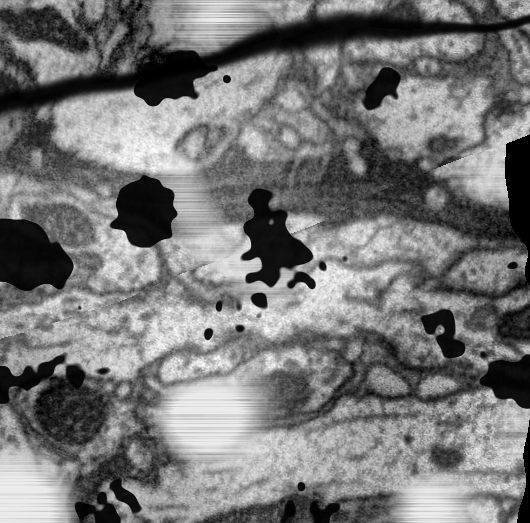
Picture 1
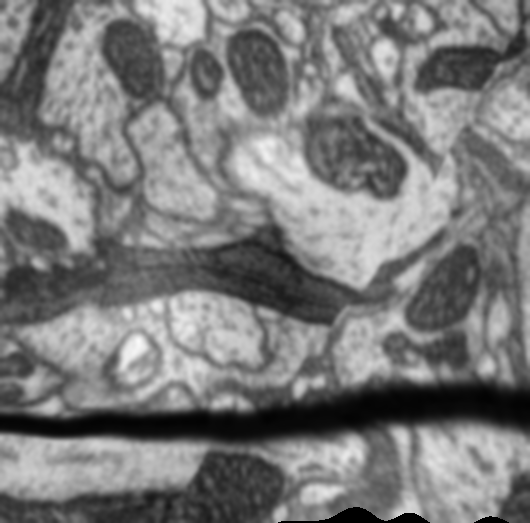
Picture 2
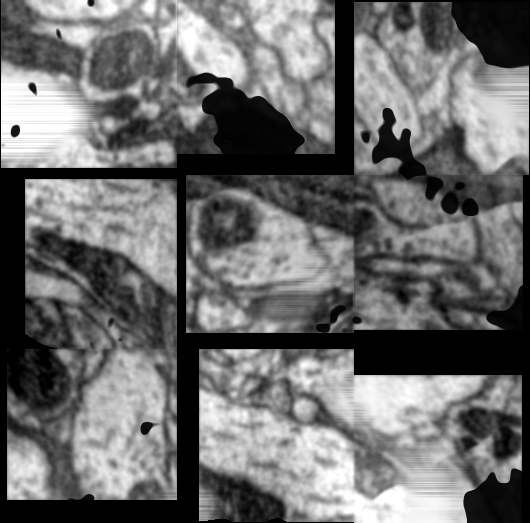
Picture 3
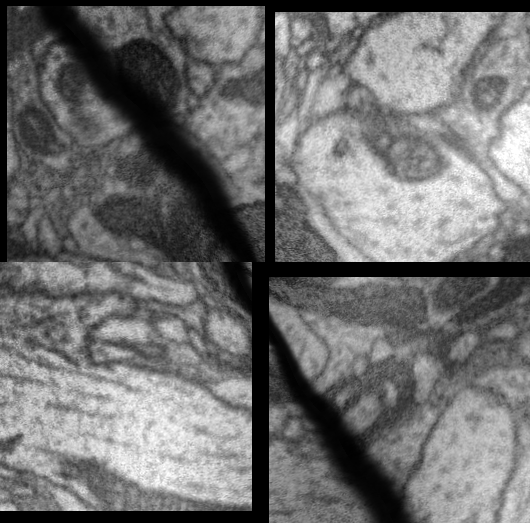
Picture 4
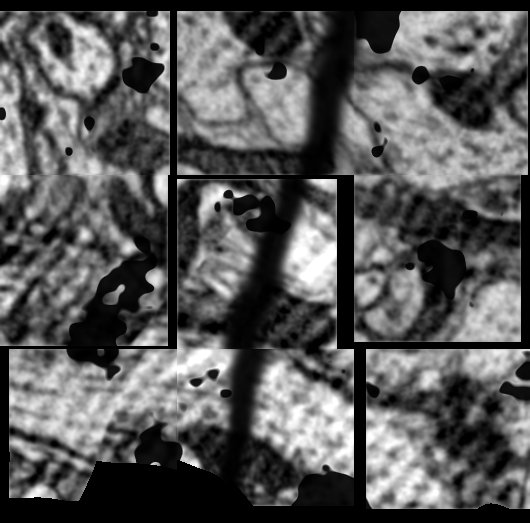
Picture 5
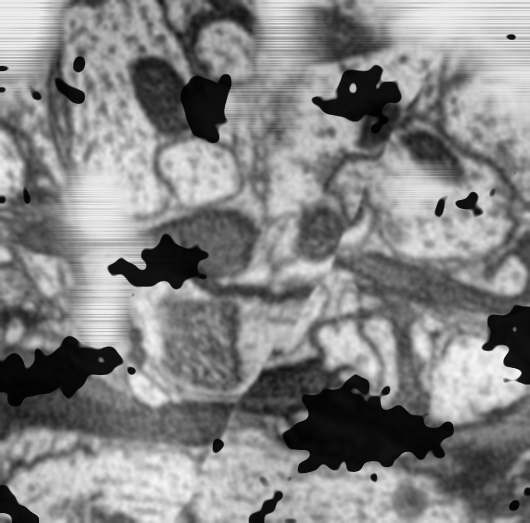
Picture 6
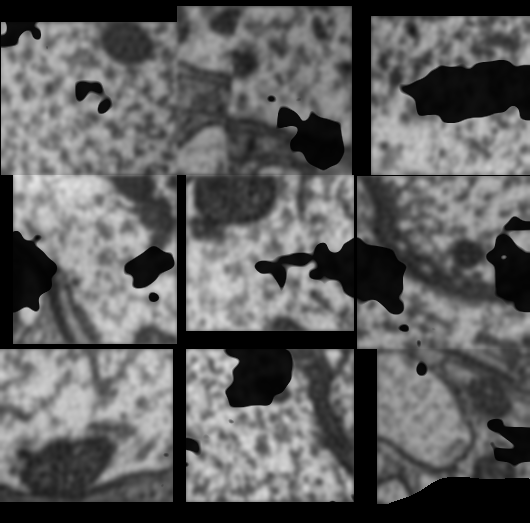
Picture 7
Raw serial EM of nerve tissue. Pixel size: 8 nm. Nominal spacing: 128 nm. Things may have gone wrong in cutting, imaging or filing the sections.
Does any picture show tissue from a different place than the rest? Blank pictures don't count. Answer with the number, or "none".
7

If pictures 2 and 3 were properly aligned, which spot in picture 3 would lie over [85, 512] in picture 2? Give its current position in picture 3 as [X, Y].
[125, 277]

